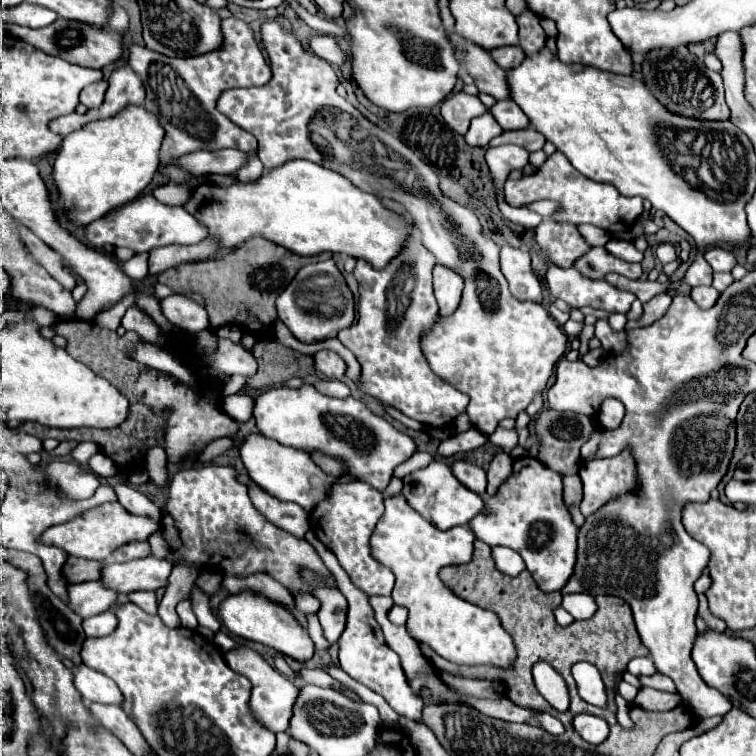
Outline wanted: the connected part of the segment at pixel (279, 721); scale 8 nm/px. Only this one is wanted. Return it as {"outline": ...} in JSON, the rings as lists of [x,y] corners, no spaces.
{"outline":[[[238,647],[238,649],[232,649],[224,655],[226,663],[230,665],[230,669],[242,673],[244,677],[250,679],[250,683],[254,685],[252,687],[252,699],[250,699],[250,707],[254,709],[254,715],[258,717],[258,721],[262,725],[270,725],[270,729],[274,729],[274,733],[280,733],[280,731],[286,731],[288,729],[288,723],[290,723],[290,717],[292,717],[292,711],[294,711],[294,705],[296,705],[296,699],[300,695],[300,689],[290,681],[286,679],[284,675],[280,675],[274,667],[270,667],[260,653],[256,653],[254,649],[250,647]]]}

